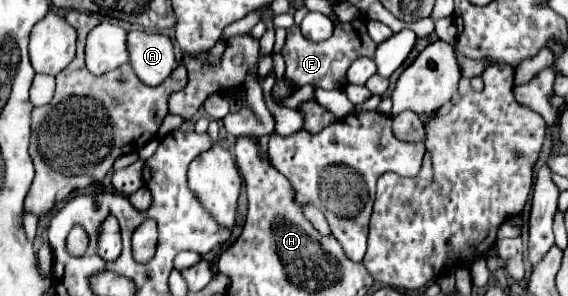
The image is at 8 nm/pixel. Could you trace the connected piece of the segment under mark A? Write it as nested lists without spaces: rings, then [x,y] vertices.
[[[130,31],[130,65],[146,85],[160,85],[176,67],[174,43],[168,35]]]

